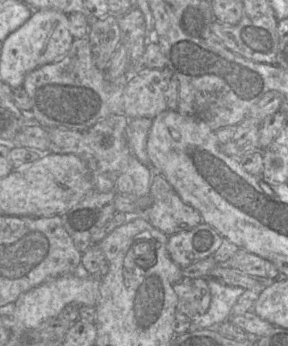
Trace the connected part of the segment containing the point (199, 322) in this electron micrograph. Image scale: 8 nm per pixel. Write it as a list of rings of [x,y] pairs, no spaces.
[[[207,277],[211,301],[207,312],[195,320],[191,320],[191,330],[215,328],[228,320],[231,309],[237,299],[244,293],[242,287],[230,286]]]

